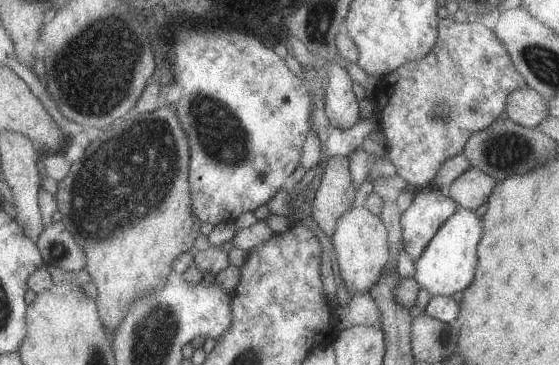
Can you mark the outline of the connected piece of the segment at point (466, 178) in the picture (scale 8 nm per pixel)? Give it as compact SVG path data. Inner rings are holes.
M471 165L452 182L448 196L460 207L476 210L488 201L496 184L493 177Z

